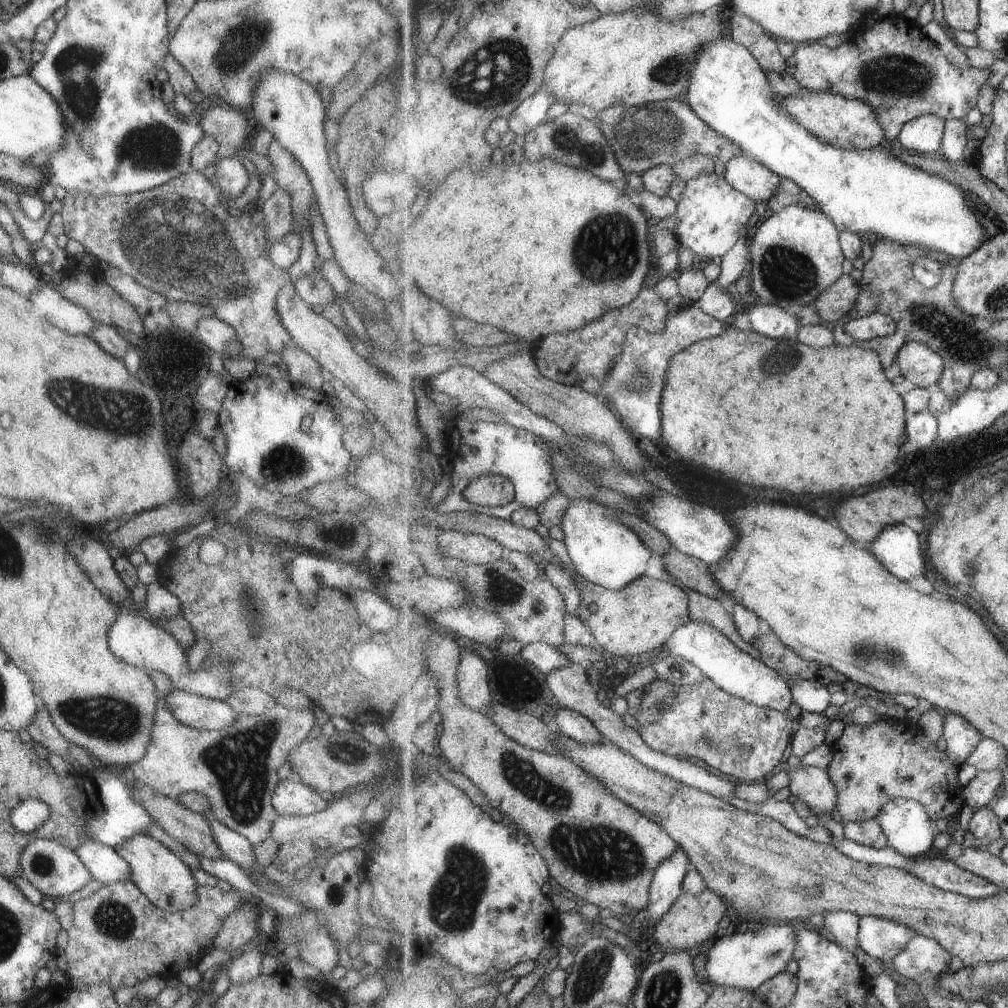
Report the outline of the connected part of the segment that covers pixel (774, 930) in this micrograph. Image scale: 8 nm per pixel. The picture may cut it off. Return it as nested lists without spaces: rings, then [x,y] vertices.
[[[788,923],[784,926],[767,924],[758,930],[717,938],[706,950],[706,978],[712,985],[743,989],[755,994],[765,982],[785,971],[797,952],[799,937],[794,923]]]

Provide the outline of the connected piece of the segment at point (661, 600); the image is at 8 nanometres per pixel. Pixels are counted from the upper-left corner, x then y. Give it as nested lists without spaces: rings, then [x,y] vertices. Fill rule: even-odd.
[[[560,565],[564,571],[571,571],[573,583],[579,589],[579,616],[589,625],[600,649],[613,661],[622,661],[664,647],[667,638],[689,620],[689,596],[671,580],[641,575],[620,591],[609,590],[580,576],[581,582],[573,576],[575,570]]]

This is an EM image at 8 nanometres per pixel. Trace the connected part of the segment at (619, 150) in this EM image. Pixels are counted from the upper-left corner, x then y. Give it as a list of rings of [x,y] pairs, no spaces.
[[[677,98],[652,102],[640,107],[623,105],[609,107],[598,112],[596,123],[608,138],[619,164],[627,174],[634,172],[641,176],[657,165],[669,165],[673,168],[681,160],[695,153],[719,158],[725,164],[735,157],[745,155],[744,150],[736,142],[709,126],[703,119],[696,139],[690,140],[685,135],[683,126],[679,124],[677,116],[698,116],[698,114],[689,103]]]

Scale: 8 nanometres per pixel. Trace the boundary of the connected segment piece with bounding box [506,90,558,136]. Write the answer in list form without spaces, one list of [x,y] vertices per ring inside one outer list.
[[[543,90],[535,92],[533,96],[525,98],[515,109],[515,112],[506,118],[507,130],[515,136],[524,136],[541,122],[545,122],[549,117],[548,109],[558,100],[548,92]]]

